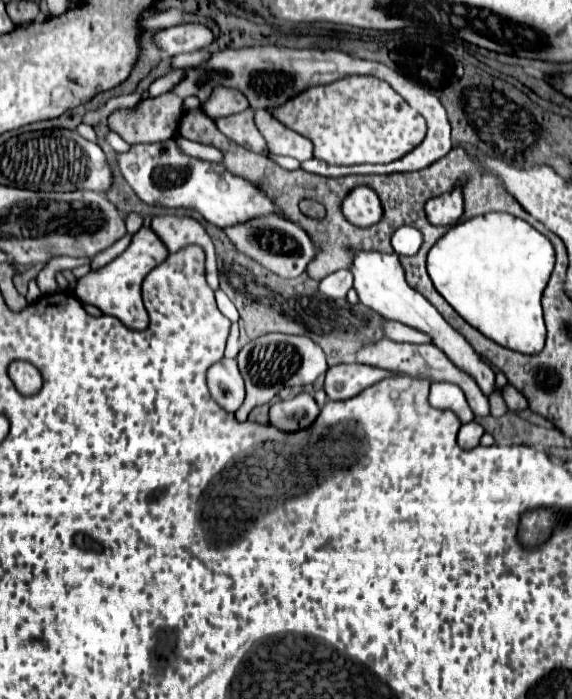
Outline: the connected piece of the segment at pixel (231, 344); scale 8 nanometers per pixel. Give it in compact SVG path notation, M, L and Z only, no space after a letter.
M237 323L231 325L231 333L229 333L229 341L227 341L227 349L225 349L225 357L237 357L241 345L239 345L239 327Z

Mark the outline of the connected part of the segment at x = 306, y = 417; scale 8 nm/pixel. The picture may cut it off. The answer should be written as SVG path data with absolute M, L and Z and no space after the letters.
M299 393L289 401L273 403L269 409L269 425L285 433L295 433L313 425L319 407L309 393Z

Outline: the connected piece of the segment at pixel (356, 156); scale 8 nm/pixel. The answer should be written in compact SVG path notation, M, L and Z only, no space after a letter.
M351 75L329 85L309 87L281 111L271 113L289 129L311 139L315 157L333 165L391 163L417 147L427 131L425 119L389 83L373 75Z

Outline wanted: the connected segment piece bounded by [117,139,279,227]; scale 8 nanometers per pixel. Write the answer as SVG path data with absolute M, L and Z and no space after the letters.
M173 139L155 145L131 147L127 153L117 155L117 165L123 179L143 203L165 209L191 209L217 227L243 223L257 215L279 215L277 207L255 185L231 175L221 163L205 163L181 155Z

